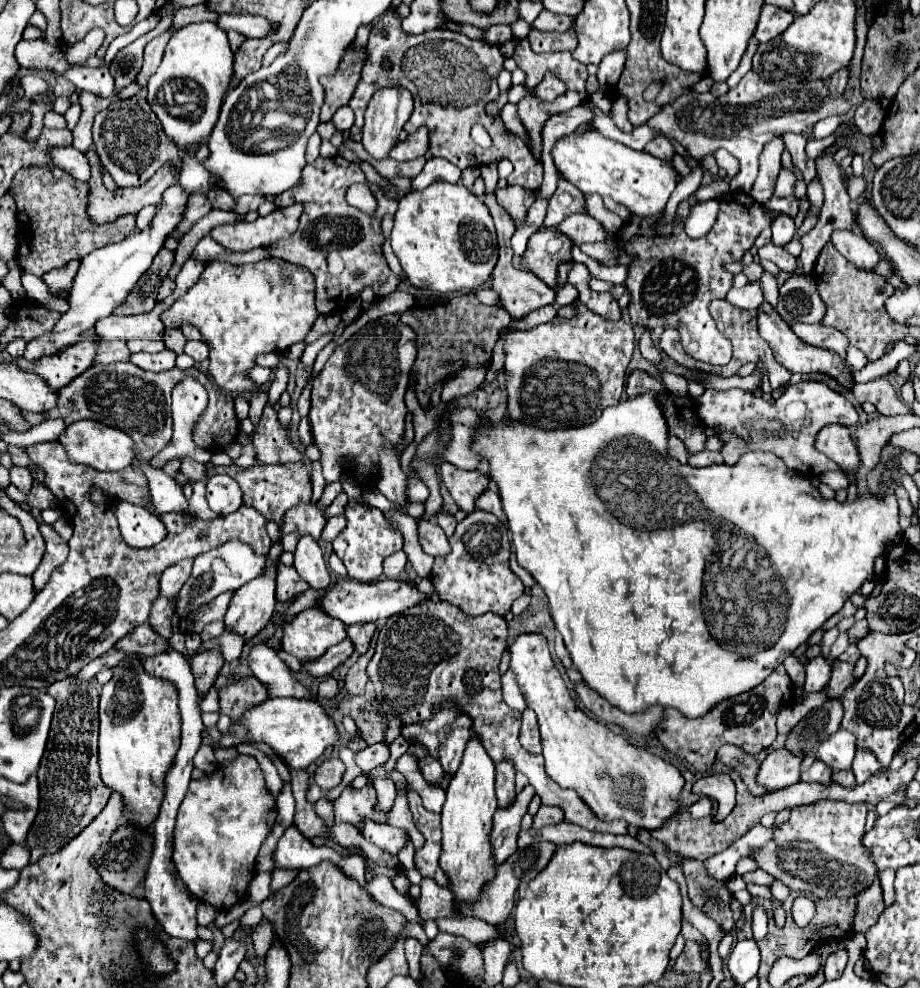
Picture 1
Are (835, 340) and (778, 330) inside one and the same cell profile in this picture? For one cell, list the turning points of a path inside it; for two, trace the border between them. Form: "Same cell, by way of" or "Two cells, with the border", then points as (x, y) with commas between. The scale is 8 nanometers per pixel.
Two cells, with the border (790, 325), (791, 330), (803, 342), (807, 342), (811, 346), (826, 348), (828, 351), (836, 352), (836, 355), (839, 355), (844, 360)

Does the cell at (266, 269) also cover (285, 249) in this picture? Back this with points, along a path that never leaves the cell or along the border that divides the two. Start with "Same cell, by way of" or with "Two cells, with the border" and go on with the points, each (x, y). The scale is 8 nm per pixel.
Two cells, with the border (215, 261), (240, 266), (275, 257), (304, 266), (307, 270), (311, 271), (316, 282), (315, 306), (320, 315)

